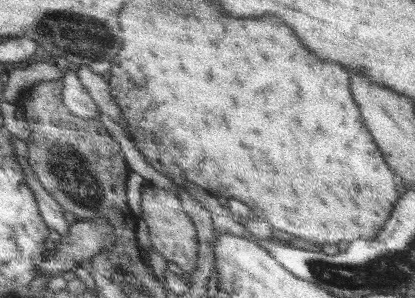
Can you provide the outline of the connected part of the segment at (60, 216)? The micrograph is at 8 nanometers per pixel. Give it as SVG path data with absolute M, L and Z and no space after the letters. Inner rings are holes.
M16 155L16 158L18 158L18 162L22 164L22 168L26 172L26 183L28 183L34 197L36 197L42 220L45 221L48 227L58 232L61 237L66 237L71 226L64 218L64 208L42 187L40 180L36 178L36 174L34 174L34 170L32 170L32 166L30 166L26 157L24 155Z

